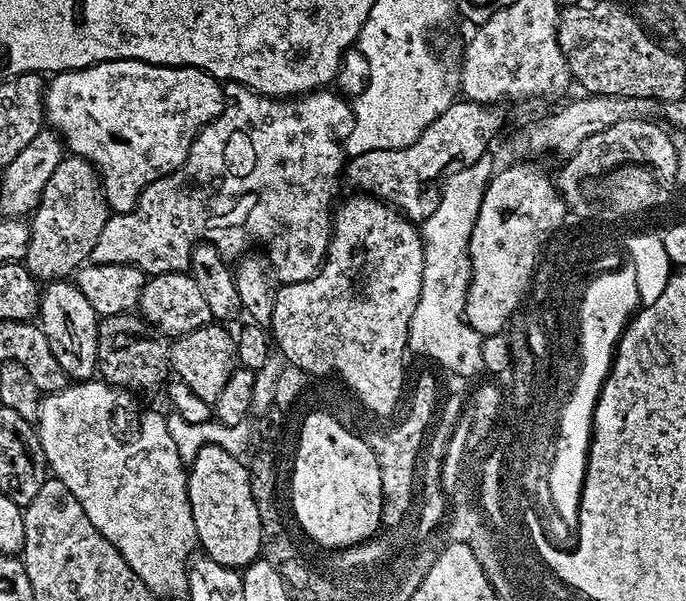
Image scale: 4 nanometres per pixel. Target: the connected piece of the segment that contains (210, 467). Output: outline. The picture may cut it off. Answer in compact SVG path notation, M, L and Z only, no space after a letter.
M202 446L190 462L188 497L194 514L196 538L203 555L227 568L243 570L261 559L262 522L258 506L251 493L249 465L235 452L222 450L222 446Z

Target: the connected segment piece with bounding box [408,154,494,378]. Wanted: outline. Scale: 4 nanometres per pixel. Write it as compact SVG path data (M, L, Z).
M484 155L472 164L449 171L443 177L444 189L436 209L422 223L424 265L422 266L422 294L408 331L408 346L420 351L431 351L446 372L469 378L481 375L482 338L468 325L464 316L468 283L472 277L470 266L470 234L482 206L484 191L494 175L491 155Z

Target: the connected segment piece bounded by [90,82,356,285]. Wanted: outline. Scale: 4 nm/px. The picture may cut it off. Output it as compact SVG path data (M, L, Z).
M231 82L223 85L224 109L220 116L214 118L203 130L194 138L190 150L186 154L186 162L178 166L169 176L158 178L150 182L142 190L134 210L123 214L109 215L106 226L102 226L102 234L98 234L98 242L94 242L90 260L94 264L132 264L136 268L141 268L148 276L157 276L167 272L188 272L192 263L192 252L197 244L203 242L212 244L220 251L225 260L232 262L245 255L249 251L251 244L261 244L263 255L266 257L268 267L275 279L281 285L297 284L306 282L318 271L324 262L324 255L328 253L328 243L332 240L332 217L334 215L334 200L328 197L328 187L332 184L335 176L339 177L343 173L346 163L346 153L344 151L344 141L354 130L354 118L351 103L334 93L332 90L317 90L305 92L302 96L291 98L277 98L274 96L264 96L261 92L255 92L252 88L247 88L245 84L233 84Z

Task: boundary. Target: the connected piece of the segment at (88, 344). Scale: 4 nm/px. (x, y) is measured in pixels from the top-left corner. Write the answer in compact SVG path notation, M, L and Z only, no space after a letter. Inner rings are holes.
M67 279L53 280L43 285L40 294L40 311L38 323L46 334L46 342L50 342L50 350L54 350L54 358L66 370L69 381L83 382L93 379L98 369L98 326L94 306L86 302L82 290L78 290L75 282Z

